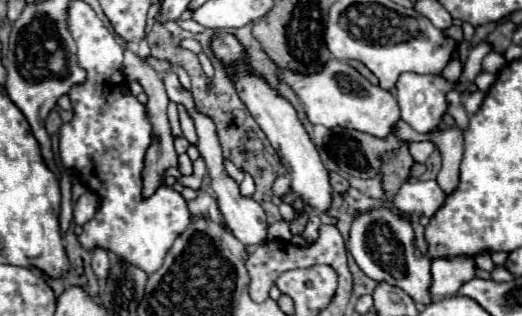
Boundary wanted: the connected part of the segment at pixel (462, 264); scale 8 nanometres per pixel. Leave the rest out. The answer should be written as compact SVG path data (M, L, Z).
M471 256L433 258L431 260L431 276L433 276L433 280L429 286L429 294L433 296L433 300L457 294L461 284L469 282L473 276L481 276L485 280L491 278L489 272L477 268L477 264Z

